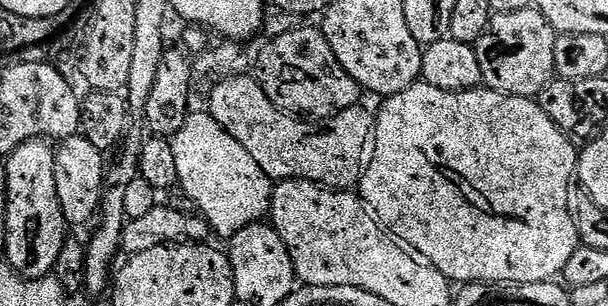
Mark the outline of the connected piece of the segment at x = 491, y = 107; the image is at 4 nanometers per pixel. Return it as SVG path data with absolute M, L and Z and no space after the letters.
M416 82L410 84L404 92L386 97L380 104L383 105L380 106L379 112L377 108L377 115L373 120L373 147L357 181L357 192L371 215L400 244L406 246L432 268L445 274L445 278L456 285L546 284L554 281L562 273L565 262L569 262L569 258L573 258L573 254L581 246L577 220L574 215L571 217L570 208L571 188L573 192L573 181L577 176L577 148L571 137L565 135L551 121L545 110L541 110L538 99L493 92L486 86L468 92L450 92L432 84Z

